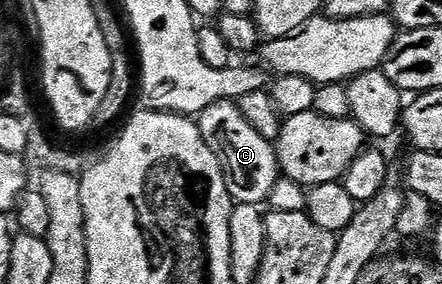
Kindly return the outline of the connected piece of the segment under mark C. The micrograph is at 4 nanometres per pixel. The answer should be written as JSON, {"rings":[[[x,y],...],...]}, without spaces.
{"rings":[[[230,100],[206,106],[206,110],[199,113],[198,123],[202,138],[220,158],[233,201],[236,204],[263,205],[282,175],[273,141],[262,138],[262,134],[242,118],[239,103]]]}

